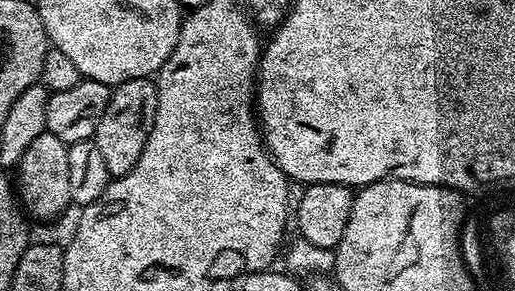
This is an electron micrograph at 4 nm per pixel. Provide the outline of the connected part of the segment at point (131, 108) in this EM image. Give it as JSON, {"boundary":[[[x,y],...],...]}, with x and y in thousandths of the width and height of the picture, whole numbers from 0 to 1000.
{"boundary":[[[295,265],[247,275],[217,299],[208,385],[200,385],[200,412],[192,412],[192,440],[179,467],[208,564],[214,615],[247,605],[247,591],[270,564],[270,536],[278,536],[278,495],[285,495],[293,426],[301,426],[303,368],[305,289]]]}

